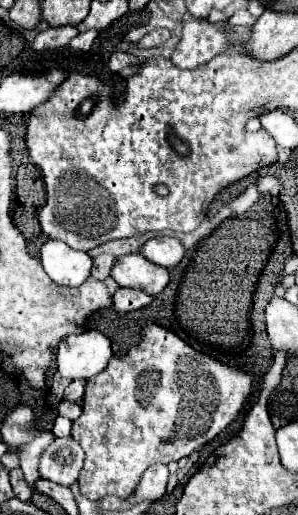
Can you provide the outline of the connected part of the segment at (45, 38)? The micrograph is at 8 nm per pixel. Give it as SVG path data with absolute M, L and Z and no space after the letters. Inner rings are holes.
M60 26L60 28L48 28L40 32L34 42L30 44L34 52L44 52L44 50L58 50L70 44L70 40L78 34L74 26Z

